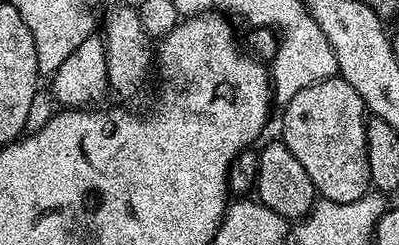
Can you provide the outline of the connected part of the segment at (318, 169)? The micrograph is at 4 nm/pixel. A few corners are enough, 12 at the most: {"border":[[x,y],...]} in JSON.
{"border":[[339,76],[283,103],[323,201],[370,190],[362,96]]}

